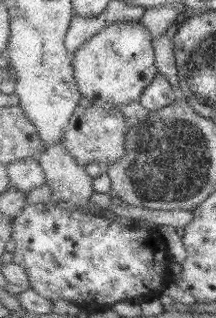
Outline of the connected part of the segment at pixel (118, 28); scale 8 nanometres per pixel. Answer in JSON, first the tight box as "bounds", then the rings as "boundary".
{"bounds":[73,21,157,110],"boundary":[[[118,21],[103,27],[96,35],[86,40],[73,55],[75,78],[82,95],[91,100],[92,105],[105,110],[113,110],[128,102],[138,102],[145,89],[154,81],[157,68],[157,51],[153,44],[153,33],[141,22]]]}

